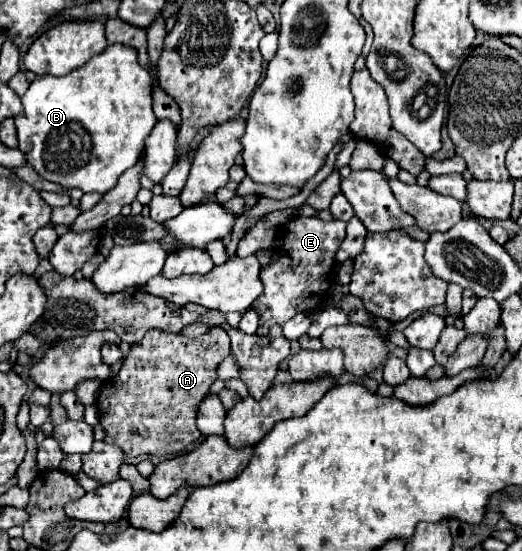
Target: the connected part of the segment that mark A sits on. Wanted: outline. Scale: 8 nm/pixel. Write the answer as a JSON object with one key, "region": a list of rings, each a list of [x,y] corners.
{"region":[[[213,326],[199,338],[185,338],[183,334],[167,334],[161,330],[149,330],[145,338],[131,346],[129,356],[123,360],[123,368],[119,374],[109,378],[101,388],[97,398],[97,408],[101,416],[101,424],[107,432],[105,442],[121,446],[127,456],[167,456],[167,454],[183,454],[195,448],[201,438],[201,432],[195,424],[197,406],[209,394],[209,386],[213,384],[215,368],[229,356],[229,336],[223,328]]]}

